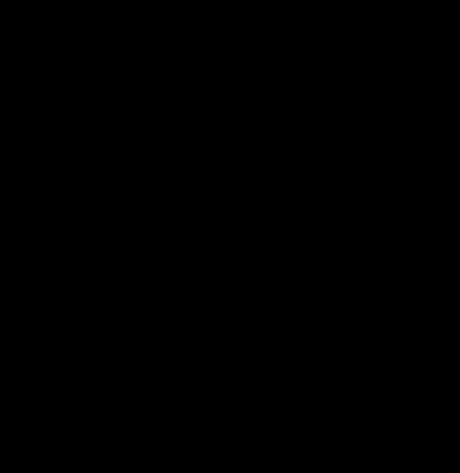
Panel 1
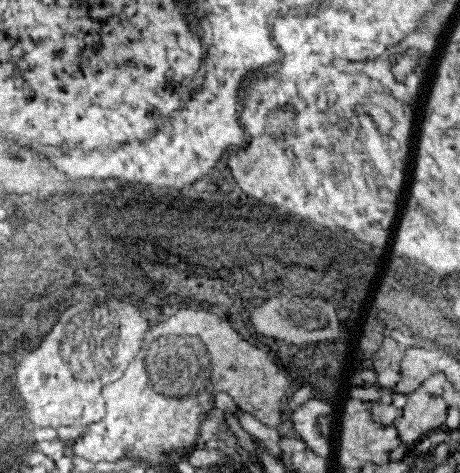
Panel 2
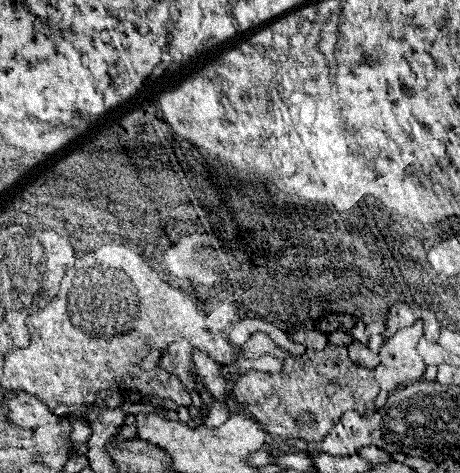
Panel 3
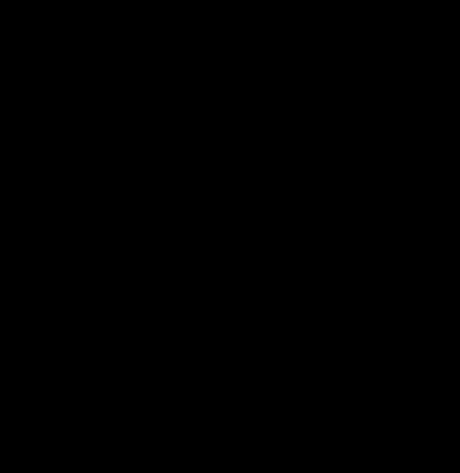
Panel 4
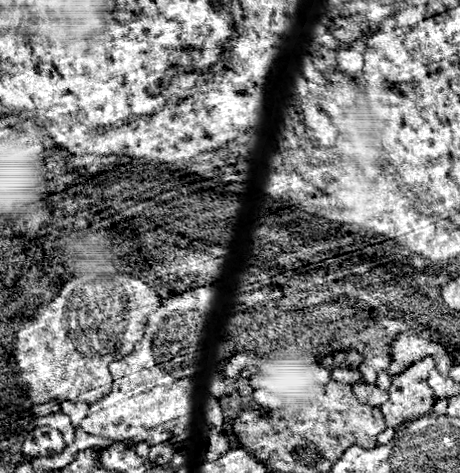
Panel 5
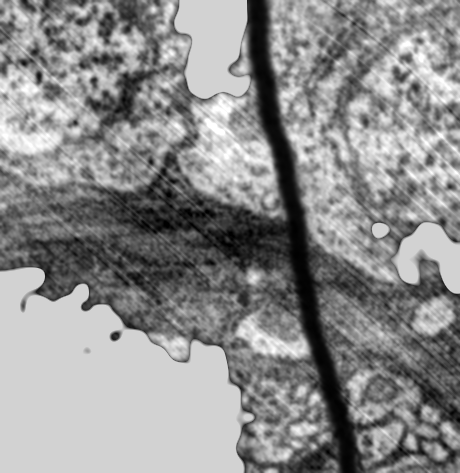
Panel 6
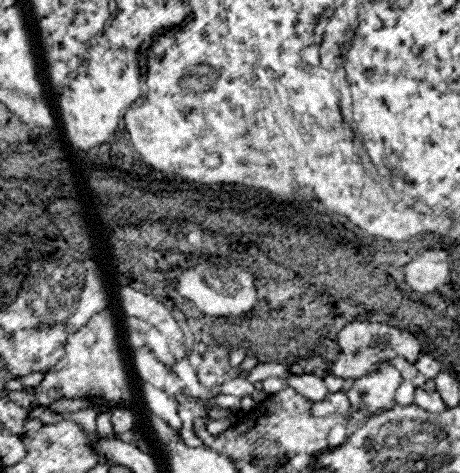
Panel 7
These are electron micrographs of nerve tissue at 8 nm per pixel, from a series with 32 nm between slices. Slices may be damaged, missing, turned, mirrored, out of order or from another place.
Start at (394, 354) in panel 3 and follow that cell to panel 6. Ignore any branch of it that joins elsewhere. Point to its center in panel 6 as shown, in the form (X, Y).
(377, 443)

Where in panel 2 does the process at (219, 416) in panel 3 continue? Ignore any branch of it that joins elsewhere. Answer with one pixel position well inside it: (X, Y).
(276, 472)

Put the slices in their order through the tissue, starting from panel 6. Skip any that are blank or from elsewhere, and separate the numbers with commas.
6, 7, 2, 5, 3

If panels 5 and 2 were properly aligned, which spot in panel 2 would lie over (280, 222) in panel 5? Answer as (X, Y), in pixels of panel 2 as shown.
(339, 256)

